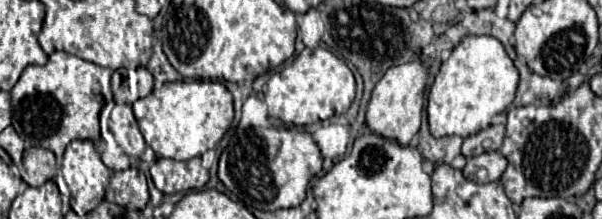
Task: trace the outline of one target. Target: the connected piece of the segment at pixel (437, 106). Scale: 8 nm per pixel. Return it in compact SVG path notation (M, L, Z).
M467 35L441 63L429 91L427 115L433 137L459 135L469 137L487 129L497 113L503 113L515 99L519 71L507 57L505 47L489 35Z

